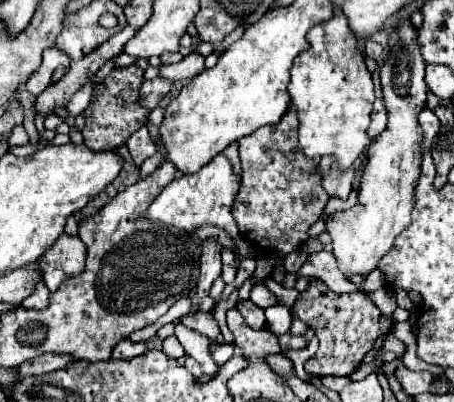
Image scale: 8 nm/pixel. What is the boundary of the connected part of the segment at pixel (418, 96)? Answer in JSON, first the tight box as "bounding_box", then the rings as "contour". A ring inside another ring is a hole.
{"bounding_box":[325,22,427,280],"contour":[[[399,22],[397,30],[389,38],[391,52],[381,66],[381,86],[383,102],[389,114],[389,124],[385,132],[373,138],[367,150],[367,164],[359,184],[359,204],[351,210],[337,212],[325,222],[327,232],[333,242],[333,256],[345,280],[353,274],[367,276],[377,268],[379,260],[391,250],[395,238],[407,228],[411,220],[411,190],[415,178],[419,178],[419,130],[417,116],[425,108],[427,84],[425,84],[425,60],[419,50],[417,30],[411,22]]]}

